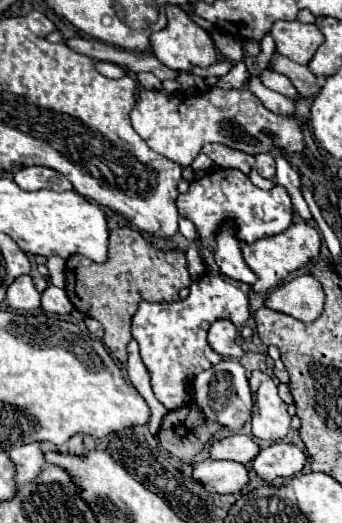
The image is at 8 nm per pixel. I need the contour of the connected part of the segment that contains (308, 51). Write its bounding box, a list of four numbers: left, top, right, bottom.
[272,20,324,64]

